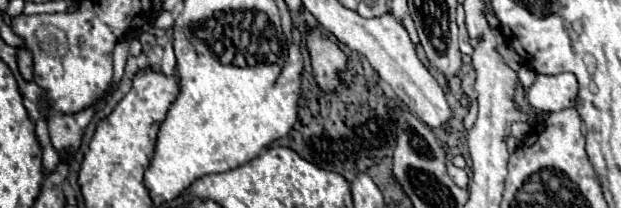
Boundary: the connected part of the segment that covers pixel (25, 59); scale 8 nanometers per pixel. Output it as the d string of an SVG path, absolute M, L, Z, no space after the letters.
M18 49L18 69L26 81L32 81L32 55L28 49Z

